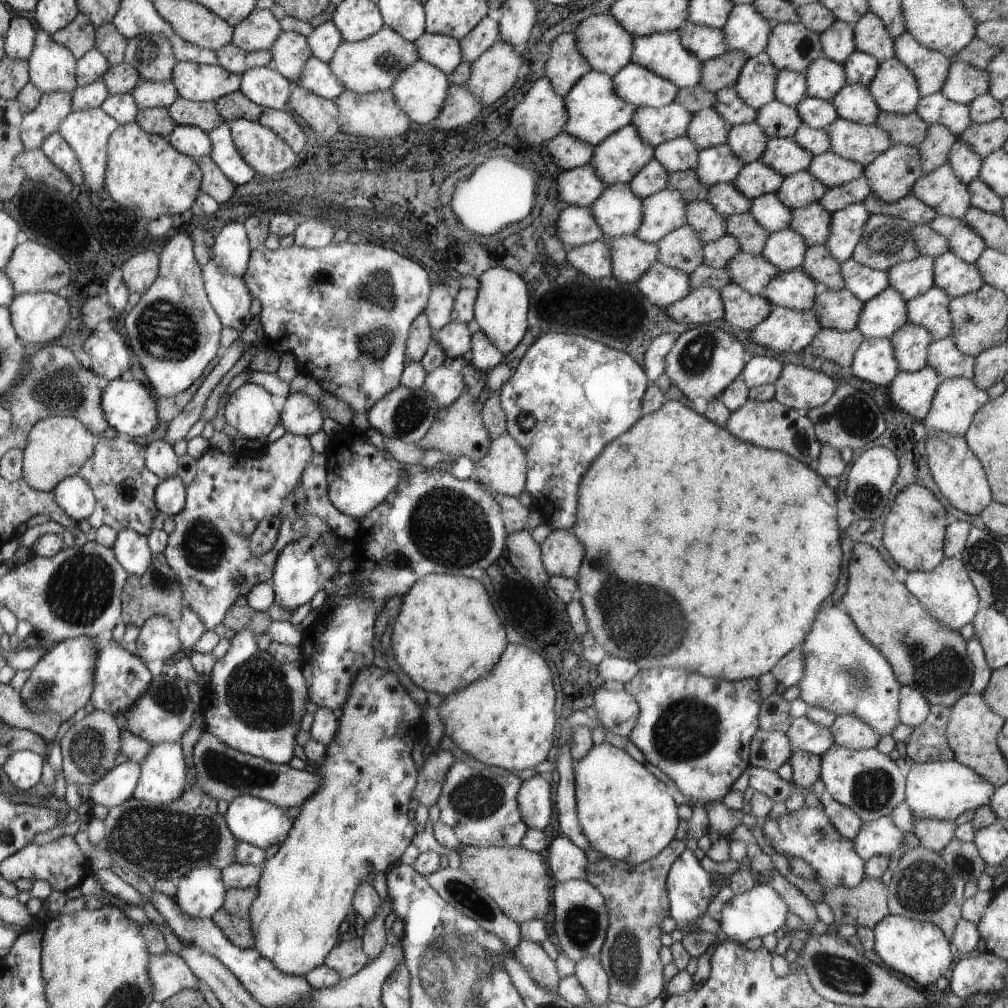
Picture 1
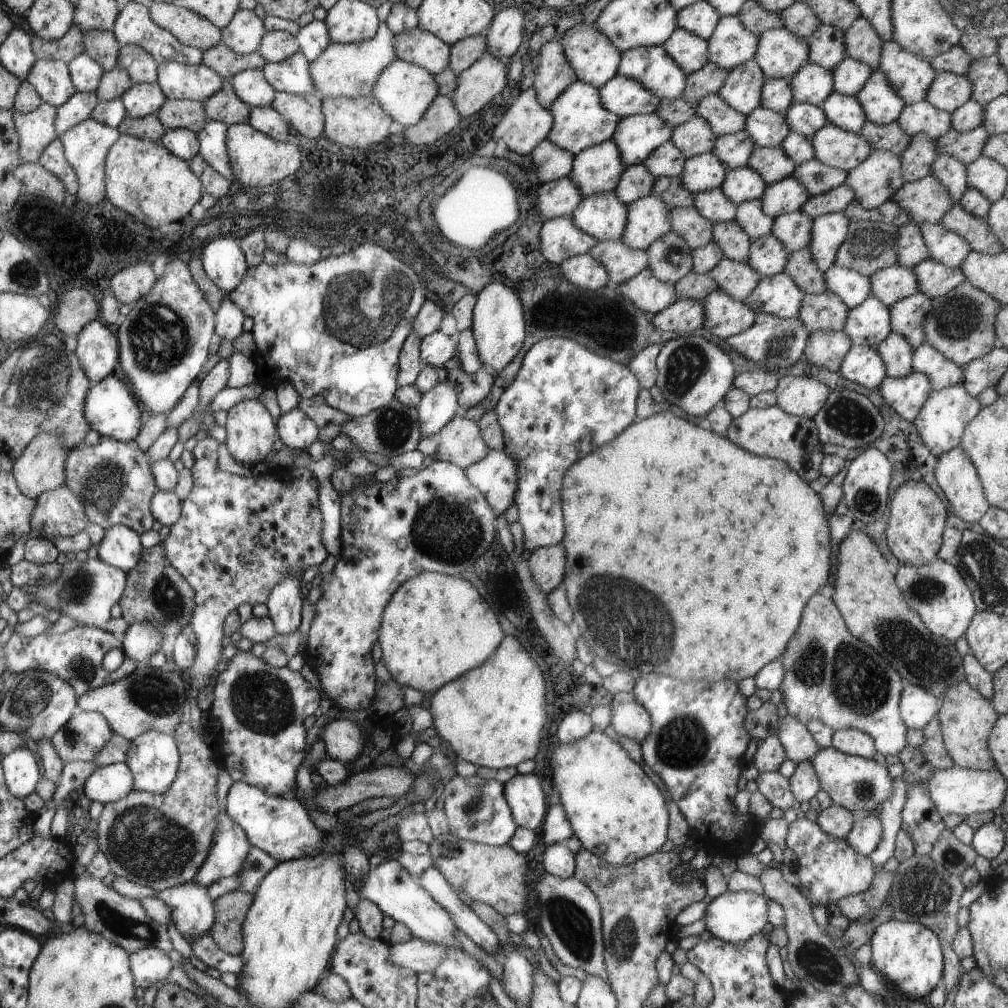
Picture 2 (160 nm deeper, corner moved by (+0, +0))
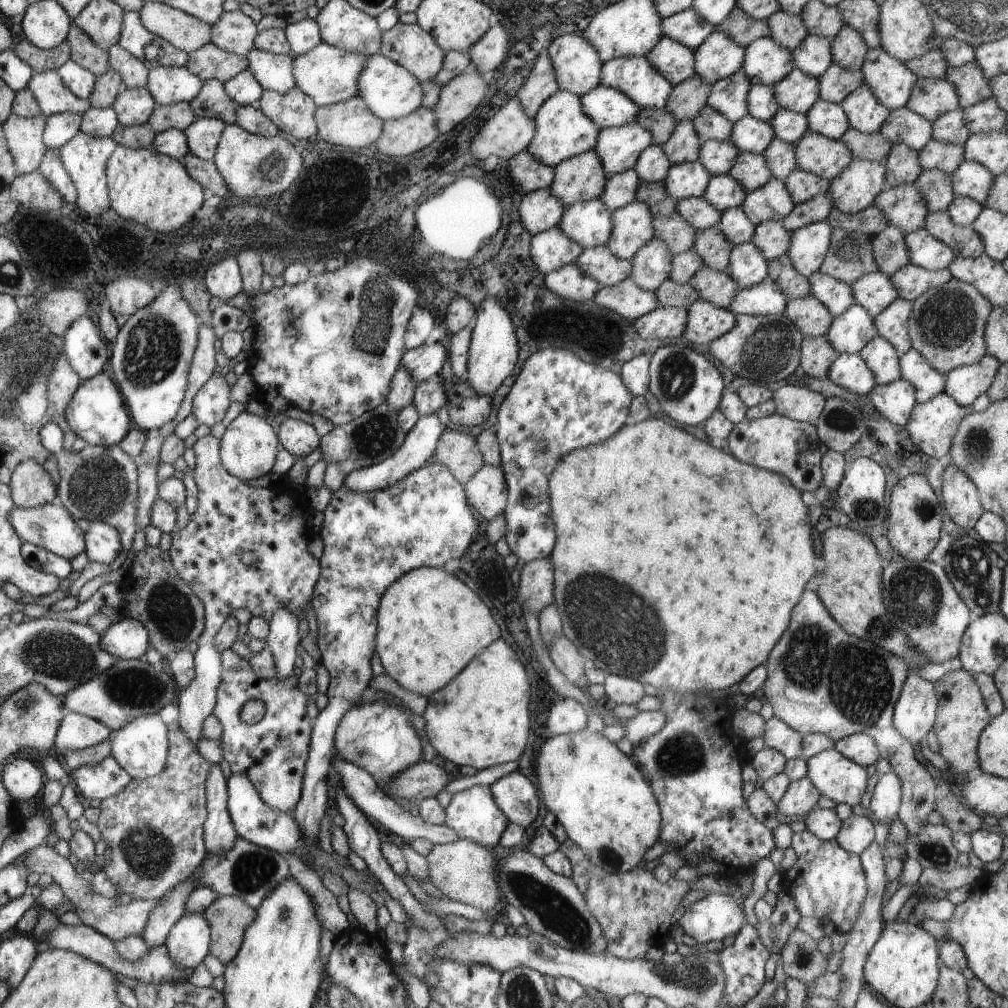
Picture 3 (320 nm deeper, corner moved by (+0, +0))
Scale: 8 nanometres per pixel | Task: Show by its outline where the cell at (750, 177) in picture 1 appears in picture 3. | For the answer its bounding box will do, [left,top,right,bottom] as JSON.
[702,175,747,213]

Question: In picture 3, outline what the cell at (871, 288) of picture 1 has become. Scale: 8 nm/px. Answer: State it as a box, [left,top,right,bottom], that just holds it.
[808,271,854,316]

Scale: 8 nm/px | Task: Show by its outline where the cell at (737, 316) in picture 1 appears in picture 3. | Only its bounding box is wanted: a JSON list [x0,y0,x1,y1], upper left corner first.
[683,299,738,344]

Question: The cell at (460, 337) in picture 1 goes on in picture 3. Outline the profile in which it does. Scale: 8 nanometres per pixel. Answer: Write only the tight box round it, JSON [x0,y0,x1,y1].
[401,342,447,383]

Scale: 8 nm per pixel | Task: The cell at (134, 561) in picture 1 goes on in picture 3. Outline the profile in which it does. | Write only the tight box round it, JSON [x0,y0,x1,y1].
[85,521,124,565]

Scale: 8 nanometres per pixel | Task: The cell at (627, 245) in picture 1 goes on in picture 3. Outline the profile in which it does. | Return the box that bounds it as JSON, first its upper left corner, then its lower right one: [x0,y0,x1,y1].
[574,246,633,288]

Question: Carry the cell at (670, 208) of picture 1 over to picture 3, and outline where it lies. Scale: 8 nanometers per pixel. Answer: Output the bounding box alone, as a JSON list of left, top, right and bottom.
[605,200,653,260]

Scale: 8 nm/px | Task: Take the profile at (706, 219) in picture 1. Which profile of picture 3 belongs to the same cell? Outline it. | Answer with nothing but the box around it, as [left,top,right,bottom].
[653,213,697,256]

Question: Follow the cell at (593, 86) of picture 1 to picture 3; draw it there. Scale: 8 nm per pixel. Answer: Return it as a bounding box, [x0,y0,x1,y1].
[527,88,600,168]

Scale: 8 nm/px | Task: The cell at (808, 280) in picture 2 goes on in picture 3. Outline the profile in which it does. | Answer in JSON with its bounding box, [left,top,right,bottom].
[767,254,809,299]

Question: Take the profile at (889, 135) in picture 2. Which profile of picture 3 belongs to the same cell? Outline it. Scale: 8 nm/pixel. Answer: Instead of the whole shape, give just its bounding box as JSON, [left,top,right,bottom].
[839,127,893,163]

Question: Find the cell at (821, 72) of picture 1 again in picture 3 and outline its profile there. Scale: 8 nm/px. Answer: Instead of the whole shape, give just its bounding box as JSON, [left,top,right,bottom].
[773,67,819,115]

